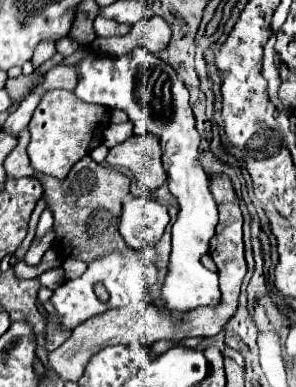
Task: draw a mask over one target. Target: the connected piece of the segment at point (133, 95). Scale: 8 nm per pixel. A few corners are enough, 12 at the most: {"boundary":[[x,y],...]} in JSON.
{"boundary":[[144,49],[76,65],[74,95],[160,139],[172,225],[166,309],[220,303],[218,223],[188,89]]}

